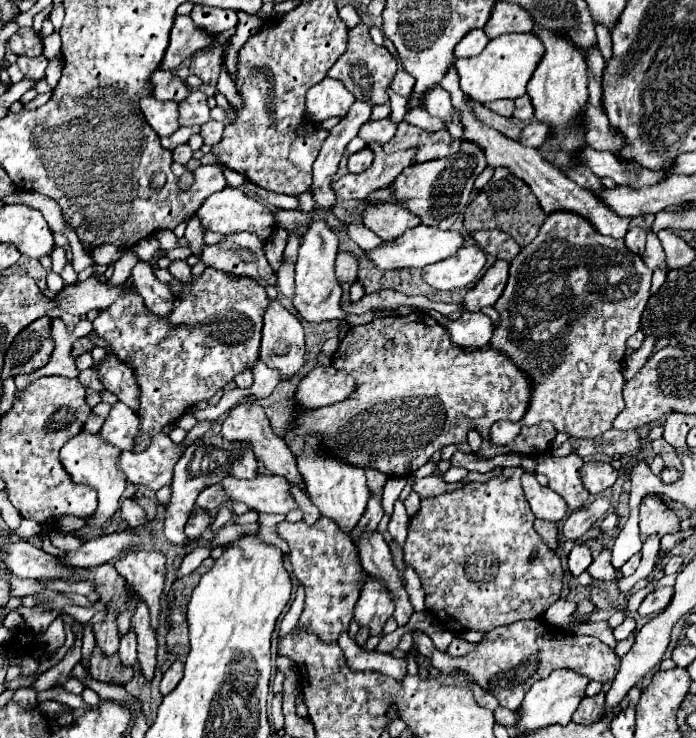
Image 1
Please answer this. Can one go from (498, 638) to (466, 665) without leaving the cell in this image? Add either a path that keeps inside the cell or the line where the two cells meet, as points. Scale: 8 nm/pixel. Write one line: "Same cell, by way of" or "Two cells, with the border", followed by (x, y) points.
Same cell, by way of (487, 654)

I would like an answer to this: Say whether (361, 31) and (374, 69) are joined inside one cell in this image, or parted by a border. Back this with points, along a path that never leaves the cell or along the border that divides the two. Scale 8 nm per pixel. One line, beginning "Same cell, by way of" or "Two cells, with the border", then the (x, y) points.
Same cell, by way of (360, 51)

